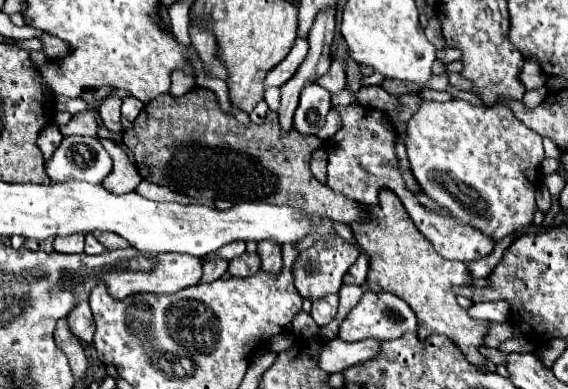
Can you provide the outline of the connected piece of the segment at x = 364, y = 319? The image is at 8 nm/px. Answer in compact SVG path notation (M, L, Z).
M365 290L363 298L359 304L347 314L347 318L339 326L339 338L345 342L357 342L365 338L375 338L375 340L393 340L403 336L405 332L415 332L417 330L417 318L415 312L399 298L393 298L389 292L371 292Z

